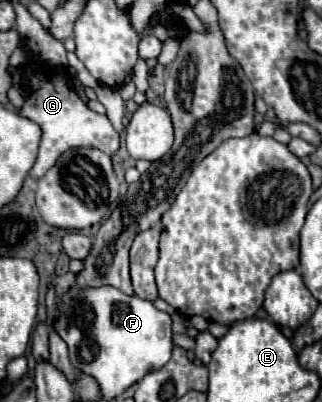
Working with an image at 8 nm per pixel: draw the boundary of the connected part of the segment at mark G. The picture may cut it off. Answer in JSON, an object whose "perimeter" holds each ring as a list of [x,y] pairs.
{"perimeter":[[[50,69],[48,73],[36,73],[30,79],[34,93],[28,97],[20,115],[32,119],[42,127],[42,141],[36,165],[30,171],[30,177],[40,179],[56,161],[58,157],[74,147],[96,147],[106,155],[114,155],[118,151],[118,131],[112,127],[108,117],[94,113],[78,95],[70,89],[66,81],[66,73]]]}

